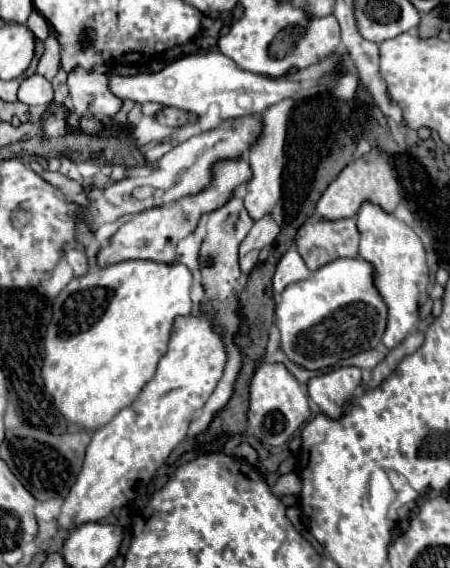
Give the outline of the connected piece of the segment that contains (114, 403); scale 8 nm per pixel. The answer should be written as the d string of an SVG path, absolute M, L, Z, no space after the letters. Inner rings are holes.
M120 261L108 267L98 267L90 269L84 277L74 277L64 291L54 299L52 305L52 319L48 323L46 335L44 335L44 363L42 363L42 379L46 385L46 391L52 395L52 403L56 409L66 417L66 421L76 423L84 429L98 429L106 425L120 409L130 407L136 399L142 387L154 377L158 361L166 355L168 349L168 339L172 333L172 323L174 317L180 313L190 313L192 311L192 299L190 299L190 283L192 283L192 273L186 265L176 263L176 265L164 265L164 263L154 263L154 261Z

